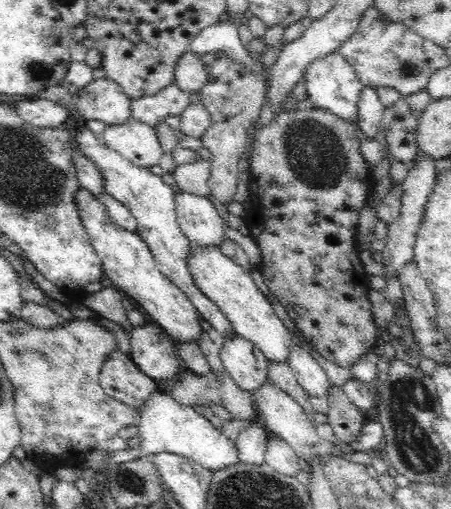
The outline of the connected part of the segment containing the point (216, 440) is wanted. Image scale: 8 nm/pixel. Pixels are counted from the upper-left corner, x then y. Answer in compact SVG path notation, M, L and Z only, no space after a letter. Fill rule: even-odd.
M156 395L151 399L150 405L143 407L140 411L141 420L139 427L140 445L133 449L126 448L120 453L113 453L113 456L106 463L106 467L126 461L132 461L142 456L150 457L160 452L173 453L188 459L195 464L217 472L242 462L239 444L231 441L222 429L216 427L209 419L202 417L190 407L183 405L174 398L166 395Z

